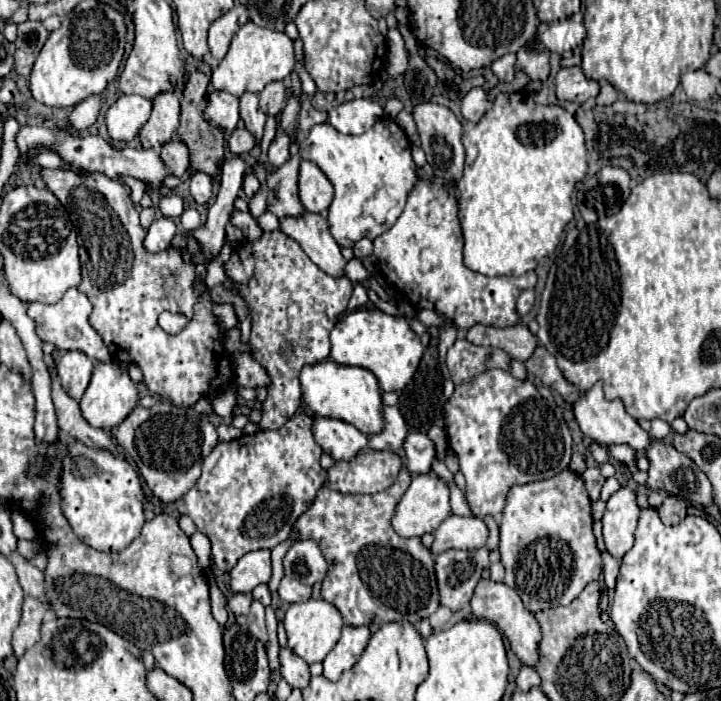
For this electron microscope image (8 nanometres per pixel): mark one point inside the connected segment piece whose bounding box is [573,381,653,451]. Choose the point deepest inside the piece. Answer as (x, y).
(607, 422)

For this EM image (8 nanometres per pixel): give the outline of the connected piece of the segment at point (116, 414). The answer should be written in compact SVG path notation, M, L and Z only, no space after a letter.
M97 363L91 383L83 395L83 399L79 401L81 405L81 413L83 417L93 425L93 427L101 427L101 429L113 429L117 427L127 413L131 413L131 409L139 403L139 393L135 383L131 381L127 371L117 369L113 363Z

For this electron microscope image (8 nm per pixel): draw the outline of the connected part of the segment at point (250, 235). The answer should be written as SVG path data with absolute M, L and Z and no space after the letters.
M233 209L231 215L229 215L229 221L231 221L233 227L239 227L239 229L243 231L243 235L245 235L247 241L255 241L255 239L259 239L261 233L263 233L263 231L259 229L255 217L253 217L251 213L247 213L247 211Z

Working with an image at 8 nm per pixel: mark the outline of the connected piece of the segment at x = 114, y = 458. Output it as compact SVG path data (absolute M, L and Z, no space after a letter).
M79 441L69 445L61 477L63 513L75 535L99 551L121 551L139 533L143 517L143 489L135 469L121 457L109 451L91 449Z

